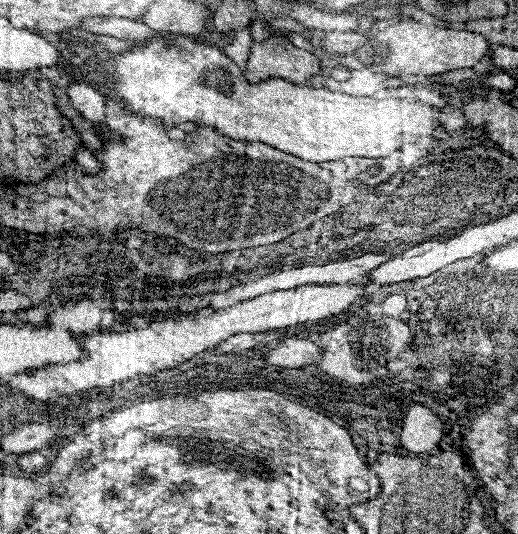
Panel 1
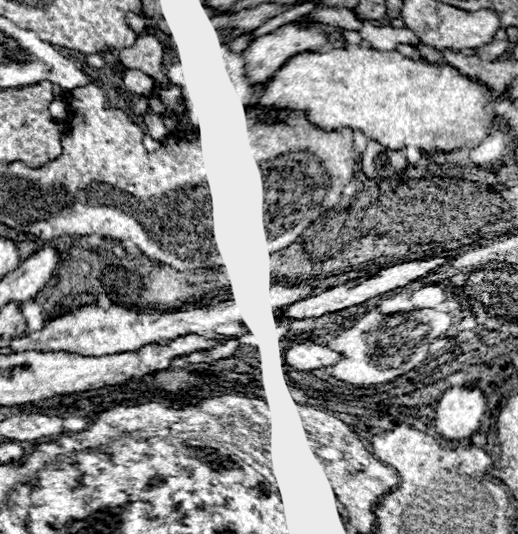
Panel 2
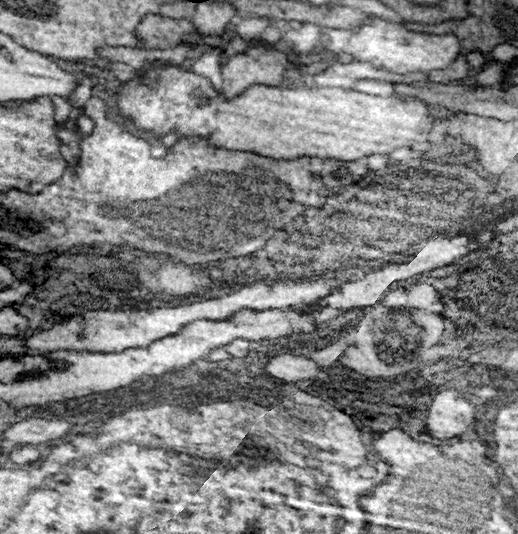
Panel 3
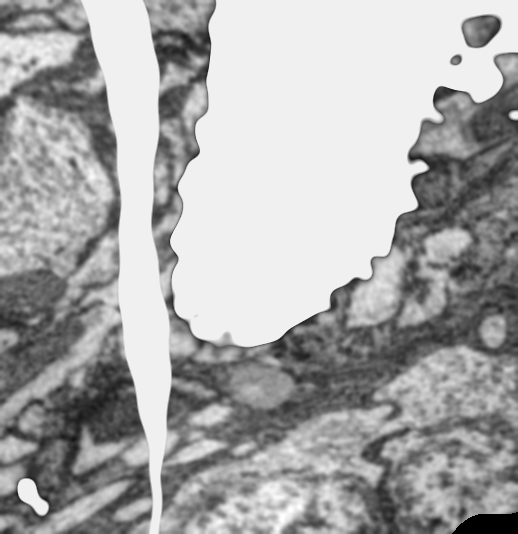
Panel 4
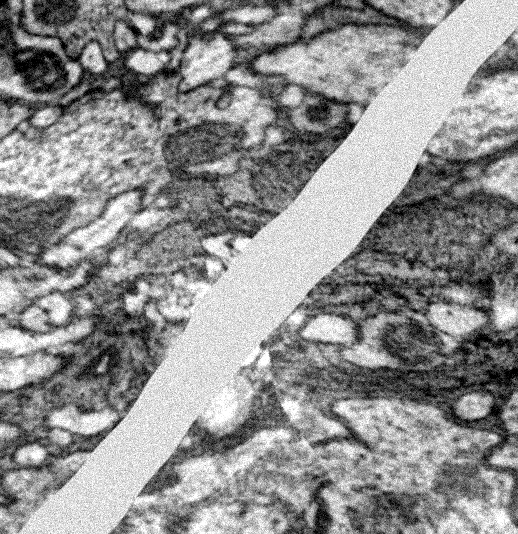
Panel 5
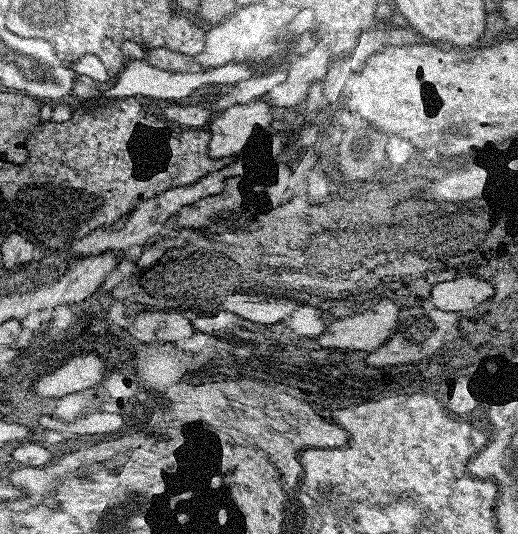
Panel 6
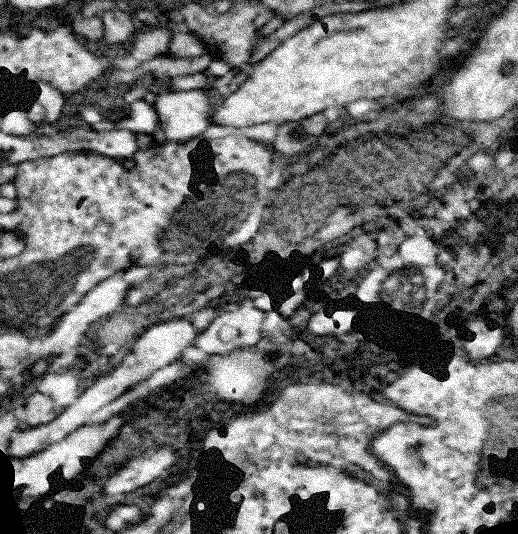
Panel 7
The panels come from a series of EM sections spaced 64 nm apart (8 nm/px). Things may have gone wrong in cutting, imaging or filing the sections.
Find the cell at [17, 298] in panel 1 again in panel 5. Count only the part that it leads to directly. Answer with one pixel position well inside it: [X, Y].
[37, 319]

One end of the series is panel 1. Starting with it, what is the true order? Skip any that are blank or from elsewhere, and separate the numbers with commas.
1, 3, 2, 7, 5, 6, 4

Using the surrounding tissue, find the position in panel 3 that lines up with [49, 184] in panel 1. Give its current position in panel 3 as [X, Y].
[41, 200]

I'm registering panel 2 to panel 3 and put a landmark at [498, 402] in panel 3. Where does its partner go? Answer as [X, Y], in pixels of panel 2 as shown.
[504, 401]

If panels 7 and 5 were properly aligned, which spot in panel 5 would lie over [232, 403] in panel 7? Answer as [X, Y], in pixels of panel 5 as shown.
[208, 433]

